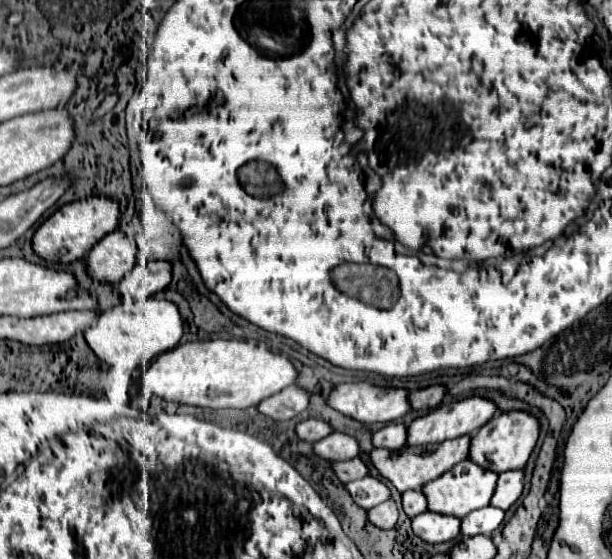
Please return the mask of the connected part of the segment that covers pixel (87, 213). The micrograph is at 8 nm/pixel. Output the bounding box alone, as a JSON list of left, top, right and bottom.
[33,197,121,263]

